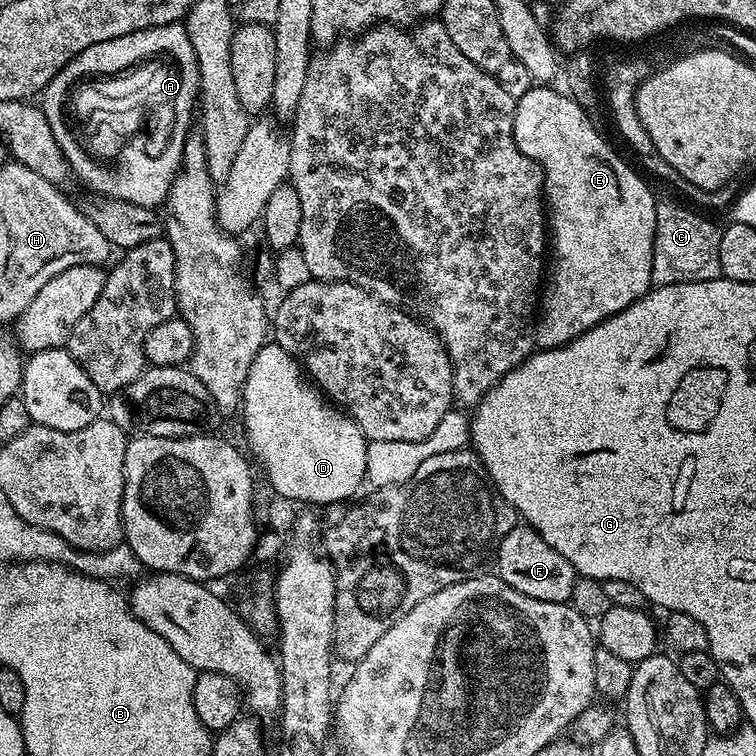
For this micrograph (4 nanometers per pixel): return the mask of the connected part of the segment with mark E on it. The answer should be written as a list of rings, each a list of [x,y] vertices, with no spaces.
[[[533,86],[522,94],[516,101],[516,113],[514,114],[514,140],[518,150],[526,154],[531,160],[540,163],[540,169],[544,171],[544,194],[546,201],[546,224],[550,229],[550,275],[546,280],[546,287],[542,292],[542,303],[538,308],[538,319],[536,321],[536,348],[561,348],[569,344],[574,338],[586,334],[594,326],[598,326],[606,318],[626,310],[638,298],[642,298],[653,287],[652,282],[652,258],[650,253],[654,250],[654,230],[656,229],[656,206],[657,197],[652,197],[648,184],[600,137],[598,129],[592,125],[589,113],[571,99],[563,91],[555,92],[552,86]]]

